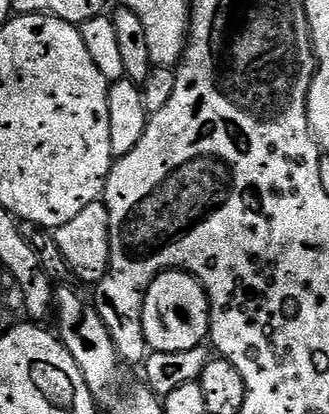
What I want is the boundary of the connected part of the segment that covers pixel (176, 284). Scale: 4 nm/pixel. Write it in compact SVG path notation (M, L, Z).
M165 270L157 274L144 300L142 327L151 351L184 352L203 345L210 332L210 301L206 298L206 290L193 274L184 270Z

